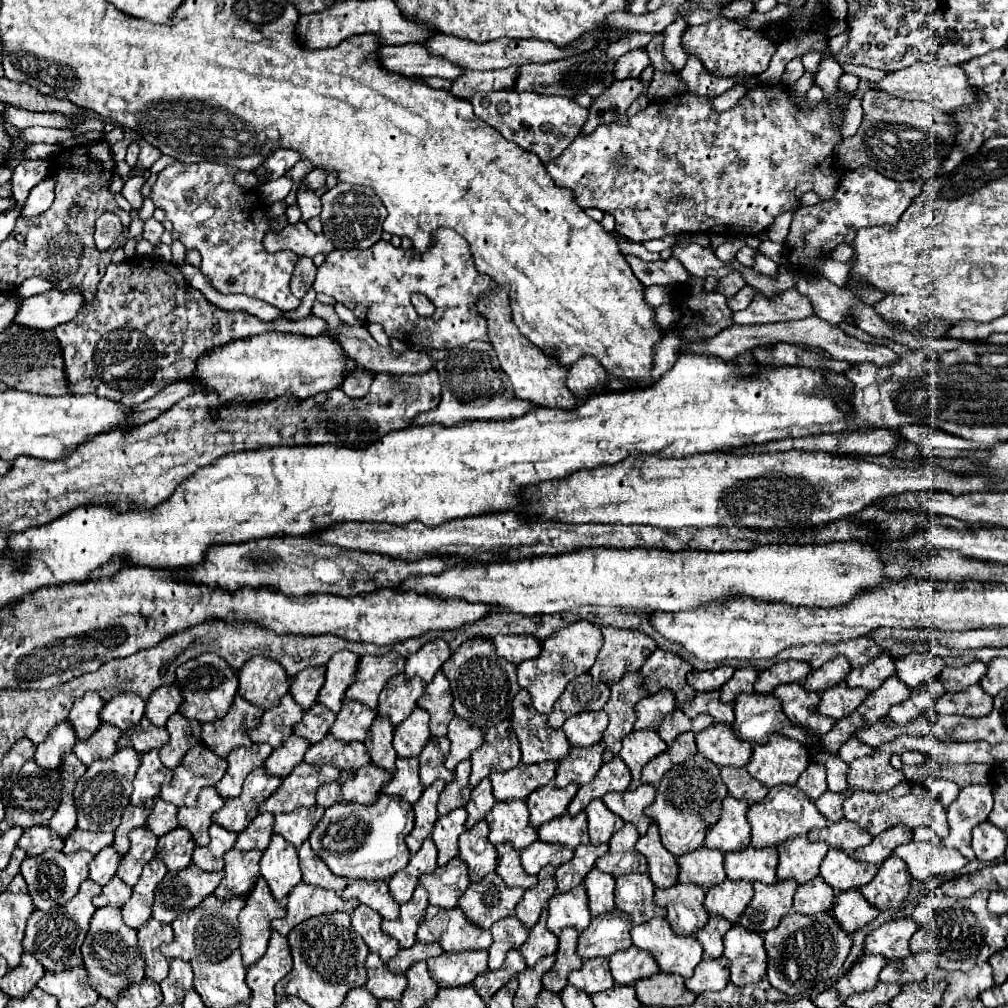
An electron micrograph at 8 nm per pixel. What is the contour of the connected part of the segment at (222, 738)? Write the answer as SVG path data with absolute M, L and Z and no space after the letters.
M236 695L228 713L216 721L202 723L202 743L212 749L218 757L226 757L234 747L250 745L248 729L256 727L262 717L262 709L248 705L240 695Z

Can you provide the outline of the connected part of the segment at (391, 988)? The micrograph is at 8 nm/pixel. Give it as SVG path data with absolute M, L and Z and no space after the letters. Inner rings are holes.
M370 953L366 959L366 971L368 971L368 981L366 989L376 997L376 999L390 999L398 1001L406 989L406 977L390 973L386 969L386 963L376 957L376 953Z

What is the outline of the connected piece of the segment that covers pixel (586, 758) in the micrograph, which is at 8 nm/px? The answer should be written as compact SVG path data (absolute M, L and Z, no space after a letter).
M592 745L592 747L570 747L570 753L566 759L558 761L554 783L556 787L566 787L570 783L584 785L590 783L598 769L602 767L602 753L604 745Z

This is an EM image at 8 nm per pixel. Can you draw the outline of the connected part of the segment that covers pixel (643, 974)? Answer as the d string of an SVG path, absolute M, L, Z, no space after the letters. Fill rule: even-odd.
M628 947L610 957L610 971L616 985L634 985L638 979L652 977L660 971L650 953Z

